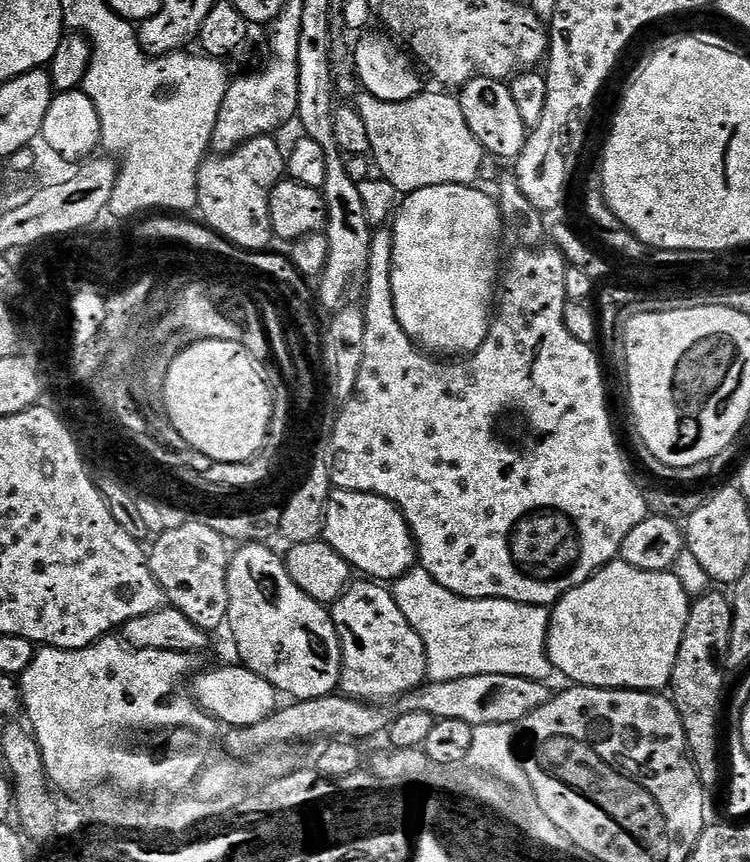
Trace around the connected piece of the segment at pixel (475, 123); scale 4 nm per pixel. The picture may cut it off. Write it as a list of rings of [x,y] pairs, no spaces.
[[[475,76],[459,89],[458,99],[462,106],[462,115],[466,117],[466,126],[470,126],[474,138],[478,138],[489,157],[500,162],[512,162],[522,154],[529,129],[525,127],[521,115],[518,114],[518,107],[515,106],[511,90],[505,81],[489,76]]]

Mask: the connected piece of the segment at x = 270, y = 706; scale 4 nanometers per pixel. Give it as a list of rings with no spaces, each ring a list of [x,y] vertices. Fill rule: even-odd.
[[[235,667],[212,668],[209,672],[201,671],[190,684],[190,691],[196,697],[197,704],[213,720],[221,725],[228,724],[229,729],[254,726],[271,716],[278,708],[278,703],[276,704],[278,693],[274,685],[266,682],[266,678],[251,672],[249,668]]]

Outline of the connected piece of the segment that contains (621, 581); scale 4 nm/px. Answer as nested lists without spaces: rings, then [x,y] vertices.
[[[617,558],[604,568],[599,568],[590,579],[582,582],[582,586],[574,586],[574,590],[566,593],[551,609],[548,622],[548,657],[557,673],[561,672],[568,682],[581,688],[630,688],[633,692],[660,692],[671,685],[674,662],[678,658],[678,646],[682,646],[682,634],[686,630],[689,607],[689,594],[686,590],[682,590],[682,582],[678,582],[672,571],[638,570],[638,566],[630,566],[624,560]]]

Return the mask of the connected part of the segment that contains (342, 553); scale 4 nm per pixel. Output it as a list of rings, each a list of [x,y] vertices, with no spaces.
[[[333,490],[328,495],[323,539],[357,573],[376,582],[395,582],[418,560],[416,542],[404,515],[386,498],[369,492]]]

